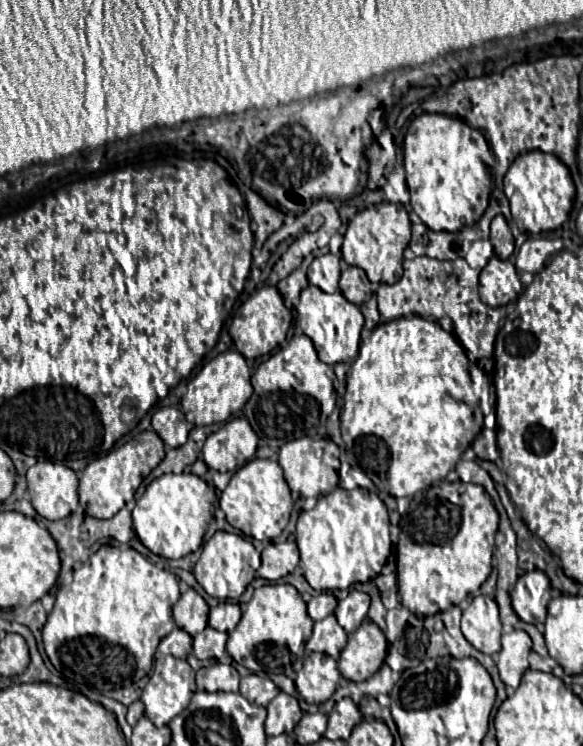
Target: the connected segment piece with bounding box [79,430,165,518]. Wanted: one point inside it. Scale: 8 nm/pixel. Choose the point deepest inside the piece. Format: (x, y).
(105, 485)

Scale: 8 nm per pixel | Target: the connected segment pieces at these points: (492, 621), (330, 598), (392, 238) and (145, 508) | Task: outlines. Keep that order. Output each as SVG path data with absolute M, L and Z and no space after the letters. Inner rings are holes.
M477 596L463 612L463 636L483 654L497 654L501 650L501 620L494 598Z
M319 594L319 596L313 596L307 604L307 612L313 620L323 620L325 616L333 614L335 612L335 606L337 606L337 598L333 594Z
M381 202L357 212L355 218L349 222L349 228L343 236L341 256L349 266L365 270L371 282L395 284L403 276L401 262L403 250L409 246L409 240L411 240L411 222L405 206Z
M191 472L163 474L155 478L145 488L145 494L137 500L137 506L133 510L133 528L139 540L153 554L163 558L181 558L201 546L215 498L215 490Z

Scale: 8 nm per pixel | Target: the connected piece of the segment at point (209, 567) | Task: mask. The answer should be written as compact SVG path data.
M215 532L215 536L203 546L201 558L193 570L197 582L203 590L213 598L239 598L247 584L255 578L257 569L261 566L261 554L252 542L239 534Z

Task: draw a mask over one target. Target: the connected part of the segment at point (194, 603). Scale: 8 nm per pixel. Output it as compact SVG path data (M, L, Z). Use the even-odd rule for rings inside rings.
M189 588L185 594L181 594L177 604L173 606L173 618L179 628L195 636L203 632L207 626L209 606L193 588Z

